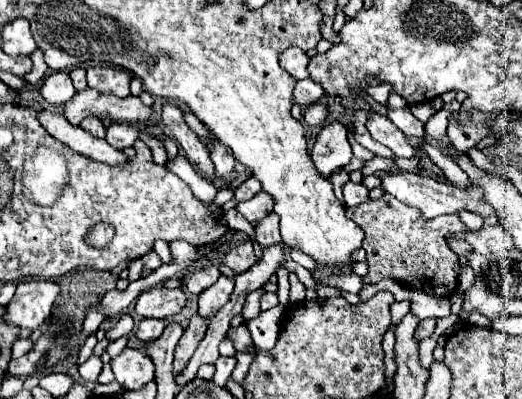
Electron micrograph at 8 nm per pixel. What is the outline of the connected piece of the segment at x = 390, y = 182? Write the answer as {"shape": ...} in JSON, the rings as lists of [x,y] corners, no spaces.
{"shape":[[[395,171],[395,173],[387,173],[387,175],[381,177],[381,187],[385,189],[385,193],[399,199],[403,205],[417,207],[423,213],[425,219],[435,219],[435,217],[445,215],[445,213],[459,213],[463,209],[475,211],[475,213],[479,213],[483,217],[495,213],[493,207],[483,203],[483,191],[479,187],[473,187],[473,185],[467,191],[463,191],[463,189],[457,189],[457,187],[453,187],[449,183],[441,183],[441,181],[437,181],[435,177],[429,177],[429,175]]]}

